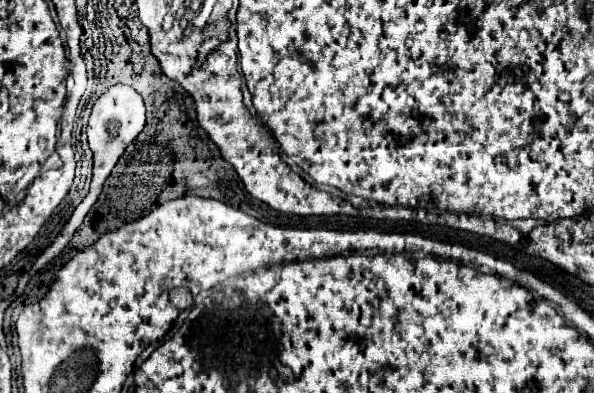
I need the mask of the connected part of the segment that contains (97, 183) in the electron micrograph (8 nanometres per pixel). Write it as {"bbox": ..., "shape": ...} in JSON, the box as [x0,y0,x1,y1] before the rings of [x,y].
{"bbox":[16,84,145,295],"shape":[[[115,84],[111,86],[93,106],[91,110],[91,116],[89,116],[89,126],[87,126],[87,136],[89,136],[89,148],[93,152],[93,178],[91,178],[91,188],[89,188],[89,194],[83,198],[83,202],[73,210],[69,222],[63,226],[61,234],[57,236],[57,240],[49,246],[49,249],[45,249],[43,254],[37,258],[35,264],[31,269],[21,278],[19,278],[18,286],[16,288],[16,295],[22,295],[30,278],[43,269],[48,262],[51,262],[55,256],[59,256],[64,250],[65,246],[69,244],[69,240],[73,238],[75,230],[81,226],[85,214],[91,210],[91,206],[97,202],[97,196],[101,194],[101,188],[103,188],[103,182],[107,180],[107,176],[111,174],[113,166],[117,164],[119,156],[125,152],[125,148],[139,136],[139,132],[143,130],[145,126],[145,104],[143,104],[143,98],[131,88],[131,86],[123,86],[123,84]]]}

